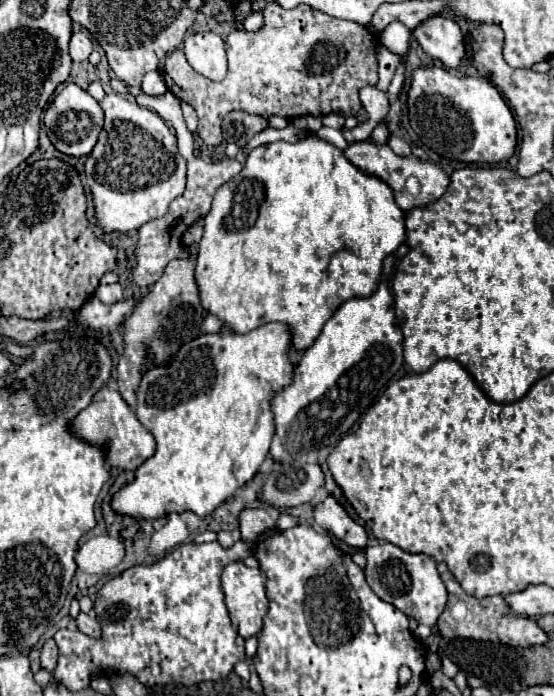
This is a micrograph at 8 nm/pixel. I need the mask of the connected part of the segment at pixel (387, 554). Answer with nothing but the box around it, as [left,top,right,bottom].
[364,542,448,628]

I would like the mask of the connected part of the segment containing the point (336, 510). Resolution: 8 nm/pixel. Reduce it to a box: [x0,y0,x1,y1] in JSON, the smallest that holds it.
[314,496,368,548]

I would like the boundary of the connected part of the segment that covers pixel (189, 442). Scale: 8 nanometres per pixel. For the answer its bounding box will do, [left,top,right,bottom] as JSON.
[114,322,296,520]

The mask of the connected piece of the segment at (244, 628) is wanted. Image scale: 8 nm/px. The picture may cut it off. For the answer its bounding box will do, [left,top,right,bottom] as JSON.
[222,562,268,638]

